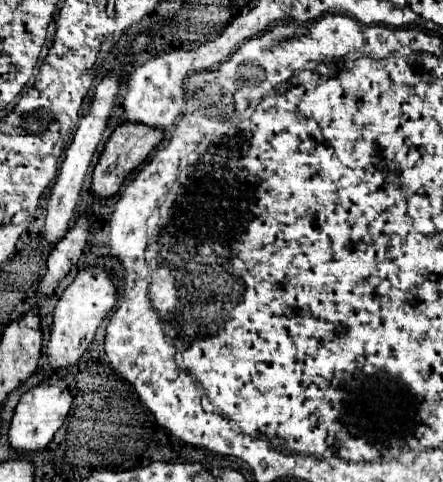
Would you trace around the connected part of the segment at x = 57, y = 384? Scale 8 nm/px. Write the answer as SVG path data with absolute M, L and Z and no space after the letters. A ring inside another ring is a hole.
M44 380L40 386L22 394L22 398L14 410L10 430L8 430L10 448L16 454L38 452L38 450L46 448L50 444L50 440L54 438L56 430L64 424L64 418L70 410L70 404L72 404L72 396L62 380Z

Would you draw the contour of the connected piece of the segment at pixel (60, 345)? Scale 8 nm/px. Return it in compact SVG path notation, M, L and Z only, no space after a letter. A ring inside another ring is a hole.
M86 268L78 272L76 280L64 290L56 308L54 308L54 322L48 338L48 360L52 360L58 368L68 368L78 364L86 348L96 336L100 322L116 304L116 288L110 274L102 268Z

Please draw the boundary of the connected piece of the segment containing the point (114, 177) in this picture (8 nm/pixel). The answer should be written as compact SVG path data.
M126 122L126 124L118 126L118 128L112 132L110 140L106 142L106 148L104 148L104 152L102 152L102 156L100 156L94 172L92 172L94 176L92 176L90 194L92 194L94 198L98 198L98 200L114 196L114 194L120 190L124 178L126 178L130 172L134 172L134 170L146 160L146 156L148 156L148 154L152 152L152 148L162 140L162 136L164 136L164 134L162 134L160 130L148 128L148 126L144 126L144 124Z

